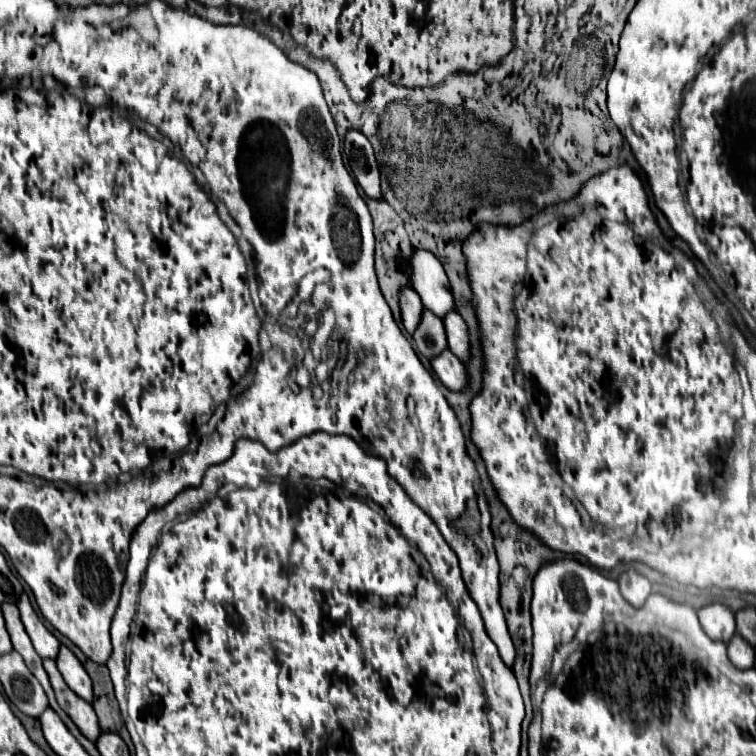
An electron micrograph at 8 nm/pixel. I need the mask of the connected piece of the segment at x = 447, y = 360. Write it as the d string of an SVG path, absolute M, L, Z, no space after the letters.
M445 349L443 353L439 353L437 357L433 357L429 361L431 361L431 367L433 367L435 375L439 377L439 381L447 389L461 391L467 385L465 367L463 367L463 363L453 353L449 353L449 349Z

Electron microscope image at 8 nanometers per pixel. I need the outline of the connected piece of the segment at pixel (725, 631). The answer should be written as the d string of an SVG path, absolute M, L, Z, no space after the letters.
M707 605L697 611L699 623L703 631L713 639L713 641L723 641L729 643L733 633L733 611L727 609L725 605Z

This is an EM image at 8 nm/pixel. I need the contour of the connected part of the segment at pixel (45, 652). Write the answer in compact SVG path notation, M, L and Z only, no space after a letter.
M23 593L19 595L17 599L17 607L19 607L19 613L21 613L21 621L23 621L23 627L37 651L37 655L41 655L43 659L55 659L57 657L57 649L59 649L59 641L57 637L41 623L41 619L37 617L35 609L31 607L31 601L29 597Z

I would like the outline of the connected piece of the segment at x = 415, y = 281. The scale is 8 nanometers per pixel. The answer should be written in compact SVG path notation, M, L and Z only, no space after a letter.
M415 249L409 257L409 267L409 283L419 295L423 307L433 311L437 317L445 317L445 313L453 309L453 297L445 269L441 269L437 257L425 249Z

